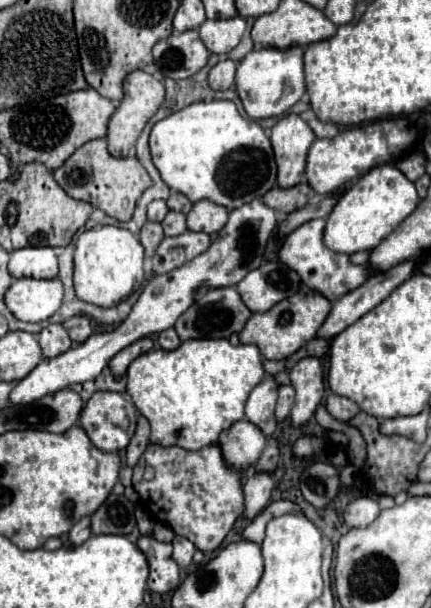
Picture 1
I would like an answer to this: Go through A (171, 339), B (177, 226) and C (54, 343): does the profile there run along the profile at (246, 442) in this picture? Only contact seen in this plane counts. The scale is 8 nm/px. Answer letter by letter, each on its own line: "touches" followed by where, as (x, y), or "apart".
A: apart
B: apart
C: apart

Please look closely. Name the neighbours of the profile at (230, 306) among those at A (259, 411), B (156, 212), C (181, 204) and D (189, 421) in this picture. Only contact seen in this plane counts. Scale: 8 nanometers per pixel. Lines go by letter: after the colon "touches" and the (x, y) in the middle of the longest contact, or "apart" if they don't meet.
A: apart
B: apart
C: apart
D: touches (205, 337)

